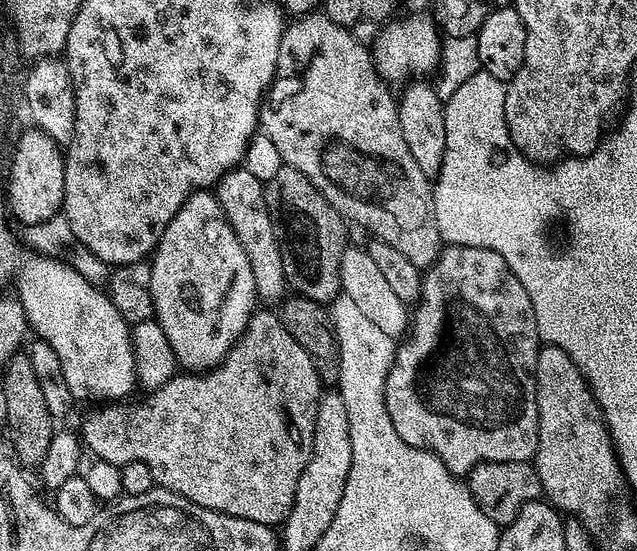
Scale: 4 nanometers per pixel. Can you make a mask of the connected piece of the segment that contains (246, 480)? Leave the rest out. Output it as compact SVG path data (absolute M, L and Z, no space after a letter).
M263 309L253 311L243 333L240 334L240 339L229 348L221 362L211 369L205 370L203 373L177 373L166 381L166 385L162 385L156 391L147 392L141 403L128 404L128 401L116 401L111 405L97 406L100 408L90 412L85 417L84 424L78 427L83 446L87 450L89 447L96 459L110 462L118 468L126 465L126 461L142 461L142 465L150 468L152 482L155 486L165 487L180 494L188 499L189 504L195 505L197 508L212 509L216 513L242 517L246 521L258 521L269 525L283 524L288 517L288 511L292 508L298 477L302 475L302 469L306 469L312 456L314 417L322 394L322 384L320 374L316 371L316 363L310 357L310 353L306 353L306 349L302 349L302 345L298 345L298 341L294 341L294 337L290 337L290 333L286 333L286 329L280 323L279 314L275 310L264 310L268 311L263 311Z

